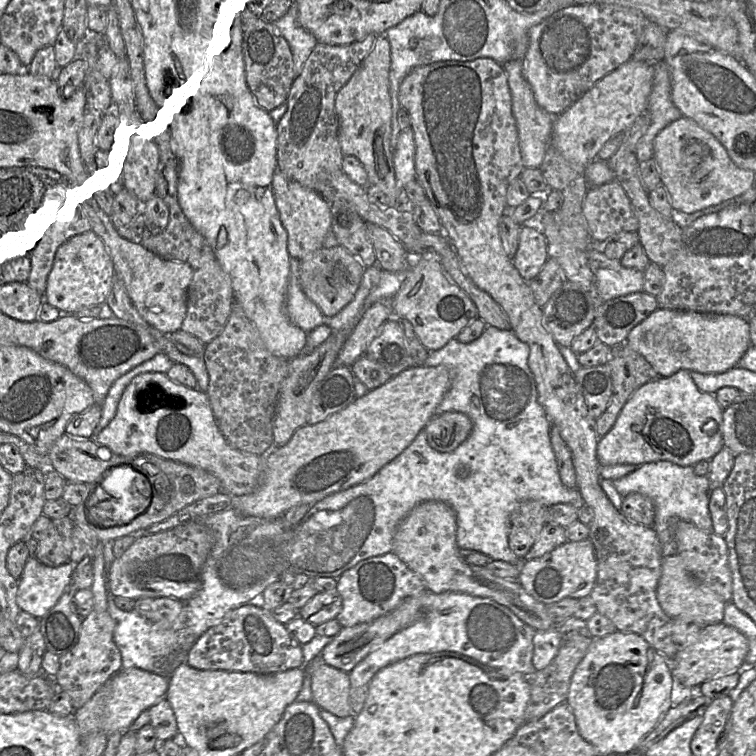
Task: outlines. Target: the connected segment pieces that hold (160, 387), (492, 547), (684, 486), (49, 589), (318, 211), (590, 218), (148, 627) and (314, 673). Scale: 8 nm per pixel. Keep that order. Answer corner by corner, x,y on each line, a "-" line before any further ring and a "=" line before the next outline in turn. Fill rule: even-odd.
146,372
132,379
118,404
111,422
94,436
99,444
113,453
130,458
153,454
204,469
216,476
221,492
241,496
254,492
260,485
263,458
232,448
221,434
206,392
190,388
160,372
-
138,392
145,408
139,409
-
151,397
161,397
161,405
151,405
=
486,326
481,336
470,343
453,338
442,348
429,351
424,365
445,365
453,372
451,386
435,409
435,415
449,411
461,412
473,423
469,437
452,452
433,449
423,429
400,455
373,477
318,501
294,527
285,526
283,518
243,516
232,508
196,519
213,532
214,545
202,570
200,591
185,601
188,627
201,637
231,610
256,602
268,585
281,580
284,572
305,574
310,578
338,579
359,562
392,552
398,525
424,501
442,501
454,509
460,549
475,550
493,560
521,566
523,558
517,557
509,547
510,516
517,504
527,500
536,500
546,506
583,504
580,491
566,487
561,481
550,439
552,424
538,402
536,384
528,366
529,353
529,346
520,341
511,329
501,330
494,326
=
666,460
649,462
639,466
630,474
613,480
613,485
623,497
638,492
653,501
655,521
651,527
657,533
663,557
677,554
674,526
680,520
691,522
705,531
714,532
709,510
713,486
708,475
698,476
693,466
681,466
=
30,556
18,579
18,607
40,619
71,585
73,571
74,565
70,561
58,567
49,567
=
278,169
273,174
272,189
281,223
287,232
289,256
302,260
322,248
326,235
332,230
330,203
318,192
288,178
=
616,179
589,187
583,215
593,242
607,242
620,232
637,232
639,227
630,199
=
108,591
108,609
115,621
114,642
122,657
122,668
139,668
170,679
176,668
186,663
186,653
177,649
177,630
170,623
154,623
135,611
123,611
114,603
114,597
=
321,663
309,673
313,702
322,710
338,717
353,716
349,704
349,673

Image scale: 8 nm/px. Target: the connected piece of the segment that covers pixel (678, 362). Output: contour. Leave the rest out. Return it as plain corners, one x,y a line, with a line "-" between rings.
658,308
636,325
625,343
645,357
661,377
669,377
681,369
703,374
726,372
738,365
752,345
748,320
742,317
666,308

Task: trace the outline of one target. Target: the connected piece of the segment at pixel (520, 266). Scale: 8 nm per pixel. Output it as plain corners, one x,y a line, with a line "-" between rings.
523,225
512,263
525,281
534,279
548,259
547,241
539,226

